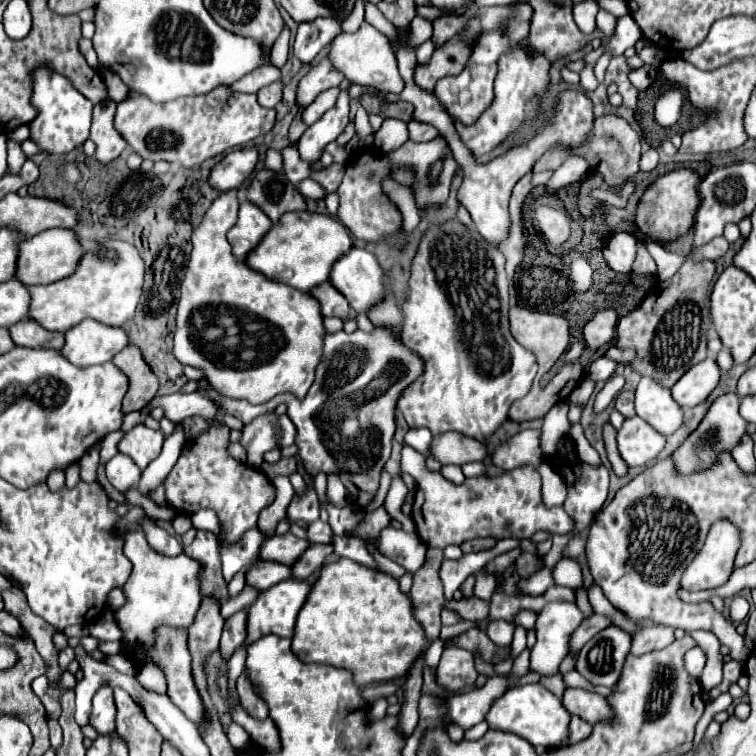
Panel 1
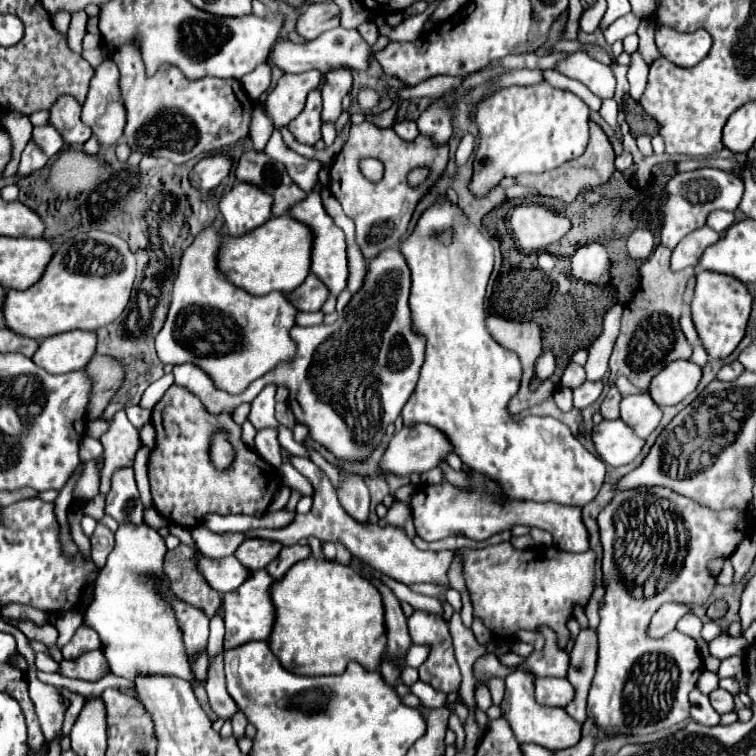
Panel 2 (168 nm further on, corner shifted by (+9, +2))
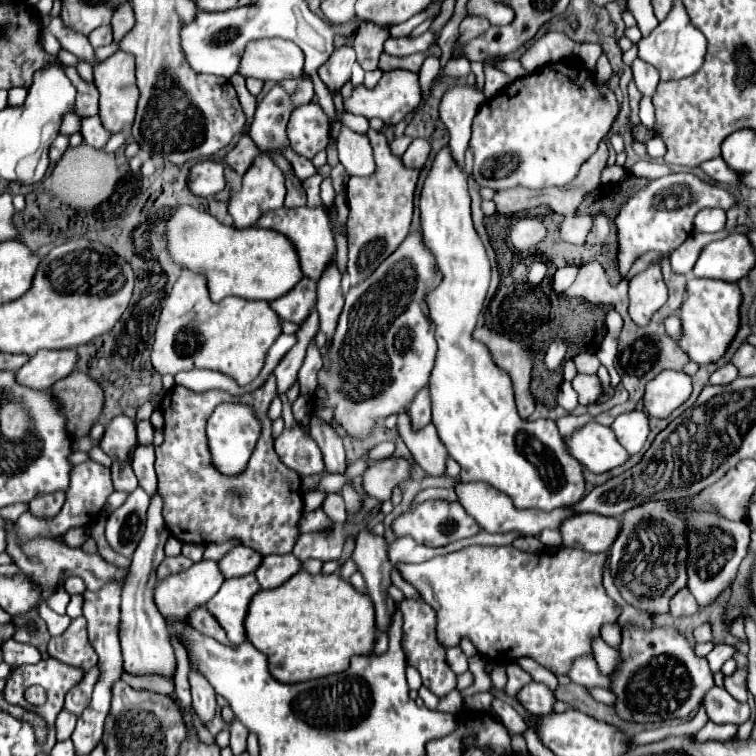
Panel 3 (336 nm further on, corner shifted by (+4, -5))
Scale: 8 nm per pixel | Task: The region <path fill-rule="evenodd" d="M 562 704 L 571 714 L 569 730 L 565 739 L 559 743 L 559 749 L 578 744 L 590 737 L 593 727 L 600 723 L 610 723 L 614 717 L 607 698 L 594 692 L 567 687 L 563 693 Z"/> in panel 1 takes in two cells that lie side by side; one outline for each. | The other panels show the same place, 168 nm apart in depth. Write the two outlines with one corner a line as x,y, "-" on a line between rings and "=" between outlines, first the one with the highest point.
567,687
563,693
562,704
571,715
582,718
582,721
595,727
600,723
610,723
614,717
607,698
594,692
=
571,715
566,738
562,739
558,748
566,748
578,744
581,740
586,740
586,738
590,737
592,729
592,725
588,724
588,722
582,721
582,718
576,715

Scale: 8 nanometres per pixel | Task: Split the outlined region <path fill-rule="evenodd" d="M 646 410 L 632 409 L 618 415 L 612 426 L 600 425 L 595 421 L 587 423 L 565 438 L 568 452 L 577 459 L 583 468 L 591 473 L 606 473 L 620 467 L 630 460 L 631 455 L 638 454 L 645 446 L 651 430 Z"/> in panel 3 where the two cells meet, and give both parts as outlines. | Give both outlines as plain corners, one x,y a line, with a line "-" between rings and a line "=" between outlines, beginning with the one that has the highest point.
632,409
618,415
612,429
618,438
619,444
624,446
627,453
638,454
645,446
651,430
649,416
646,410
=
595,421
587,423
565,438
568,452
583,468
591,473
606,473
630,460
622,444
619,444
611,426

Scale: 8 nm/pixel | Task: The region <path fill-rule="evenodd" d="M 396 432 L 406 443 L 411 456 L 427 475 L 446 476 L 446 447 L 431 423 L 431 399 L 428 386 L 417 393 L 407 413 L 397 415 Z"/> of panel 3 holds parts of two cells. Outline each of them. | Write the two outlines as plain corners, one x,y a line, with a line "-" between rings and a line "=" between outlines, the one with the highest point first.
424,386
417,393
408,408
407,415
411,423
413,430
418,431
423,429
431,422
431,399
429,397
428,386
=
407,413
397,415
396,432
406,443
411,456
427,475
432,477
446,476
446,447
437,437
436,428
429,423
423,429
413,430

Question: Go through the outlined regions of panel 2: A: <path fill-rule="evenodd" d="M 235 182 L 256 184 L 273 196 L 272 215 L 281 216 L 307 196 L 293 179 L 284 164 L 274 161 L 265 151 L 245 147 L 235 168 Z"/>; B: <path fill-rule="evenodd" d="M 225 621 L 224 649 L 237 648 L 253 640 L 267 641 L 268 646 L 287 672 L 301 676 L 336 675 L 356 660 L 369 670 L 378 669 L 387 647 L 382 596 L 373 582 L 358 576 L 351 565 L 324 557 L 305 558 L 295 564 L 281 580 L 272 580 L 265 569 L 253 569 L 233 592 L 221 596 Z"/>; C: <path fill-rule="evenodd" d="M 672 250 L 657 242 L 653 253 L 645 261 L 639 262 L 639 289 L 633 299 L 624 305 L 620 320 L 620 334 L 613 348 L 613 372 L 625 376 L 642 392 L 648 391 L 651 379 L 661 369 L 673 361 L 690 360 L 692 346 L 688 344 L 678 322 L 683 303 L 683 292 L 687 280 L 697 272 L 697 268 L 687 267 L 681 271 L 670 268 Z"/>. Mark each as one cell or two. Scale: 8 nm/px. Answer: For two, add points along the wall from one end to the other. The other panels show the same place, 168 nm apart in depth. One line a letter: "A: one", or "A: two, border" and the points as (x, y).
A: one
B: two, border (274, 581), (268, 589), (267, 595), (274, 611), (274, 620), (267, 640)
C: one

